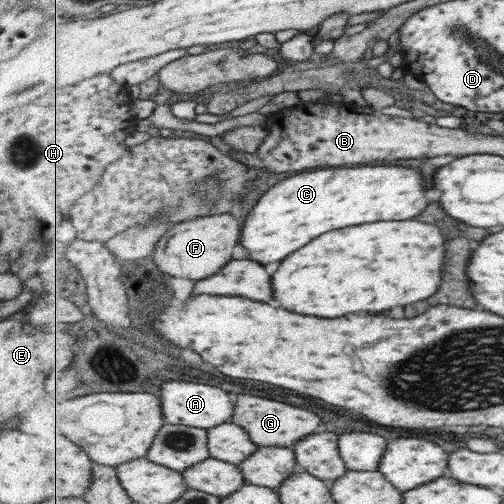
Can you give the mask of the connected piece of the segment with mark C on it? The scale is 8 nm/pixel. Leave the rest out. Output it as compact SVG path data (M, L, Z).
M356 165L335 166L325 169L297 173L279 181L263 194L259 204L245 220L245 228L241 234L241 246L251 254L251 260L269 264L279 262L285 256L293 254L295 250L303 248L311 240L319 238L321 234L345 226L357 226L365 222L379 222L379 220L409 220L421 214L427 208L425 198L425 178L413 168L397 168L395 165Z

